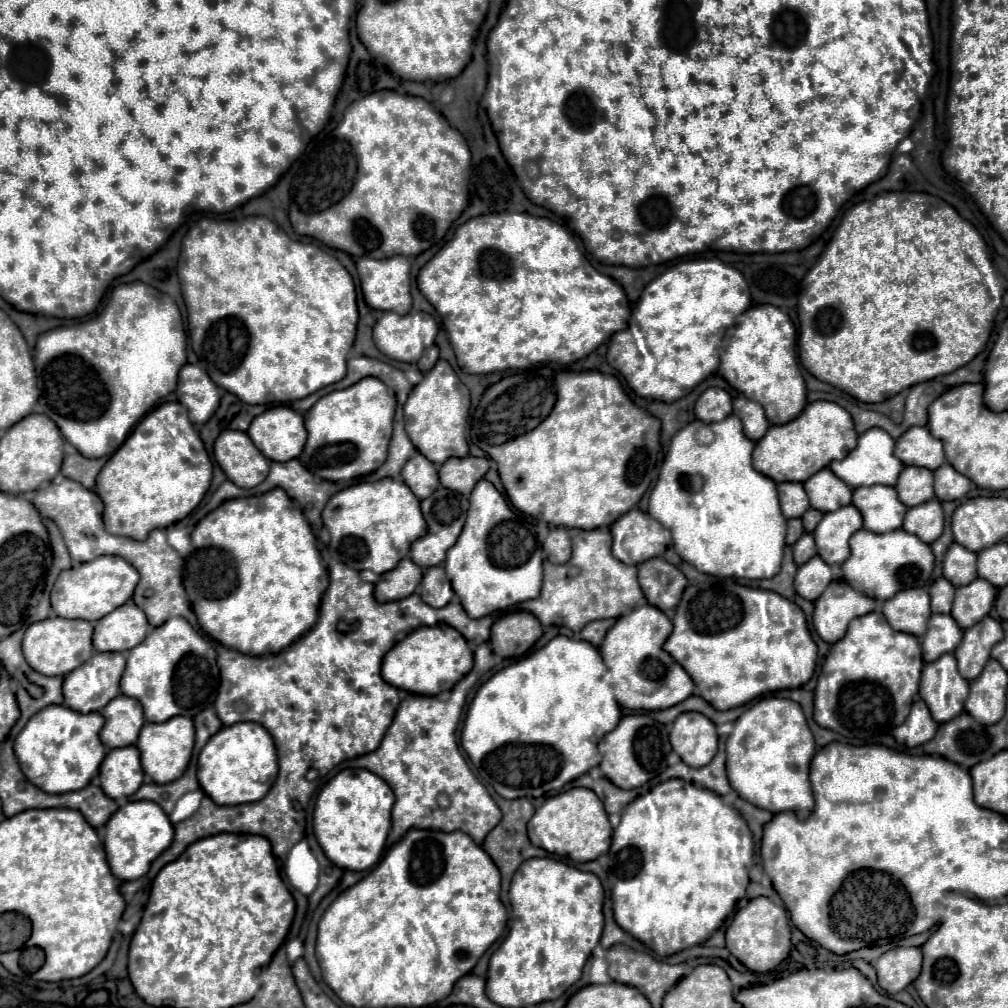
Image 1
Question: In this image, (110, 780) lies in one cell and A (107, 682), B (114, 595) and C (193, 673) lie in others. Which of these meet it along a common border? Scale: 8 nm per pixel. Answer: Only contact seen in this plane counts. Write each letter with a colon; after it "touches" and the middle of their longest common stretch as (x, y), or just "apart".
A: apart
B: apart
C: apart

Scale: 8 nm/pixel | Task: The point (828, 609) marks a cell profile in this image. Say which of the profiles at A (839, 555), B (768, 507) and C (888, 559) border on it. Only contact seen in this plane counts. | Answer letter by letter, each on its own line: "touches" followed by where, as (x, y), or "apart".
A: apart
B: apart
C: touches (859, 589)

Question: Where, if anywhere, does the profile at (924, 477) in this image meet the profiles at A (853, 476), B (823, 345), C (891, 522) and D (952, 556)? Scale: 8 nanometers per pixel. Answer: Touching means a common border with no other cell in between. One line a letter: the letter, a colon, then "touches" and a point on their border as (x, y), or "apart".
A: touches (899, 475)
B: apart
C: touches (899, 497)
D: apart

